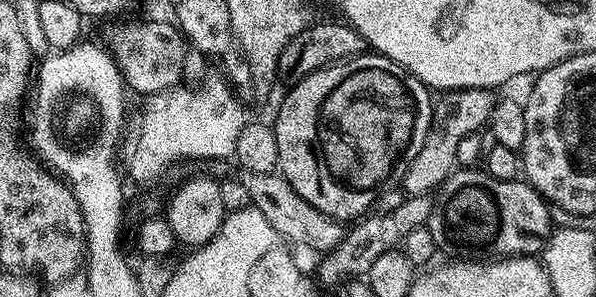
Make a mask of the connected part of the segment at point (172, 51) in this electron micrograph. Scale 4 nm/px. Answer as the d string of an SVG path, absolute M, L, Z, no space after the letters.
M145 21L137 23L133 28L129 27L124 32L117 32L116 40L113 43L113 56L116 64L119 66L119 72L123 76L124 84L135 94L141 93L140 96L146 97L171 87L178 86L182 80L182 63L187 48L185 39L178 26L172 22L163 21Z

